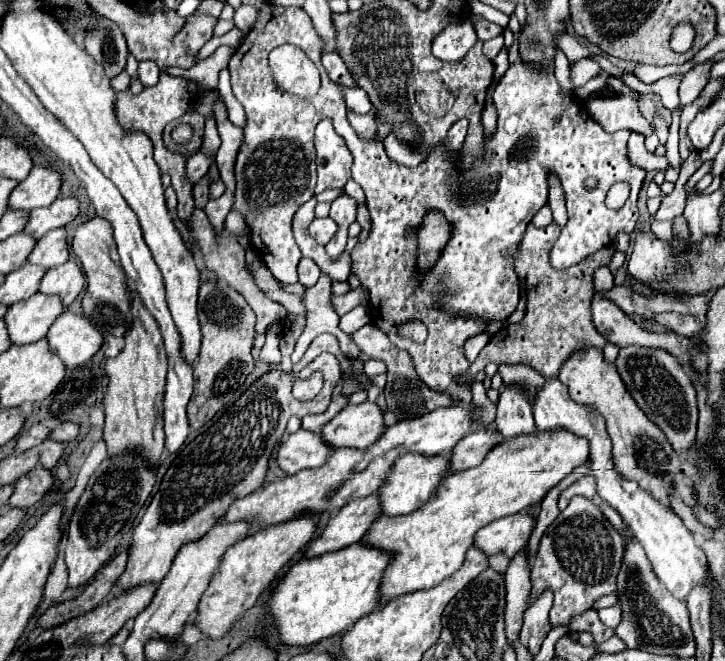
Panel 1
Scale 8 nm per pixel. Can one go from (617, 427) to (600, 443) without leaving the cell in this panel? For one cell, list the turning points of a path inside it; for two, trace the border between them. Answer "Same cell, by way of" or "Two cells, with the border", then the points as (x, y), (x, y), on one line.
Two cells, with the border (585, 404), (585, 407), (592, 407), (593, 411), (597, 412), (597, 415), (604, 417), (608, 436), (613, 444), (612, 452), (615, 469), (623, 476)

